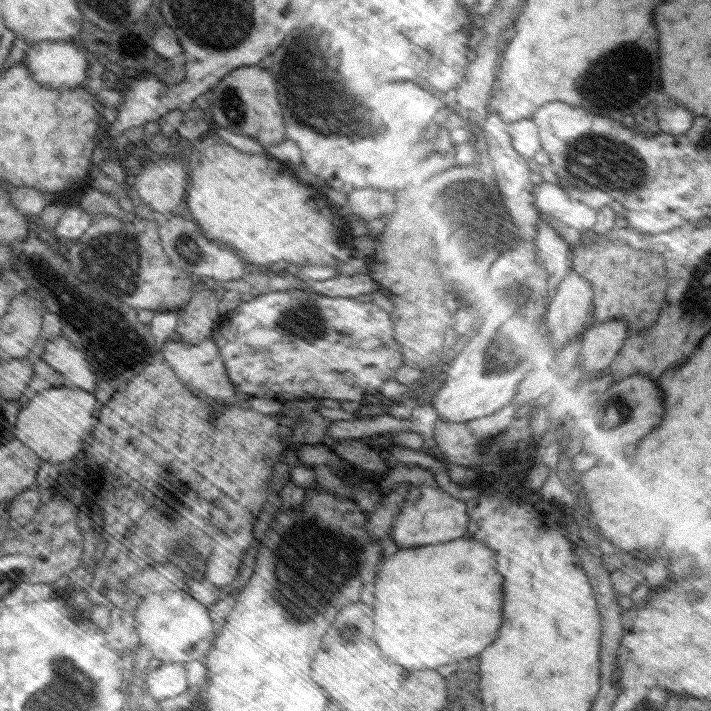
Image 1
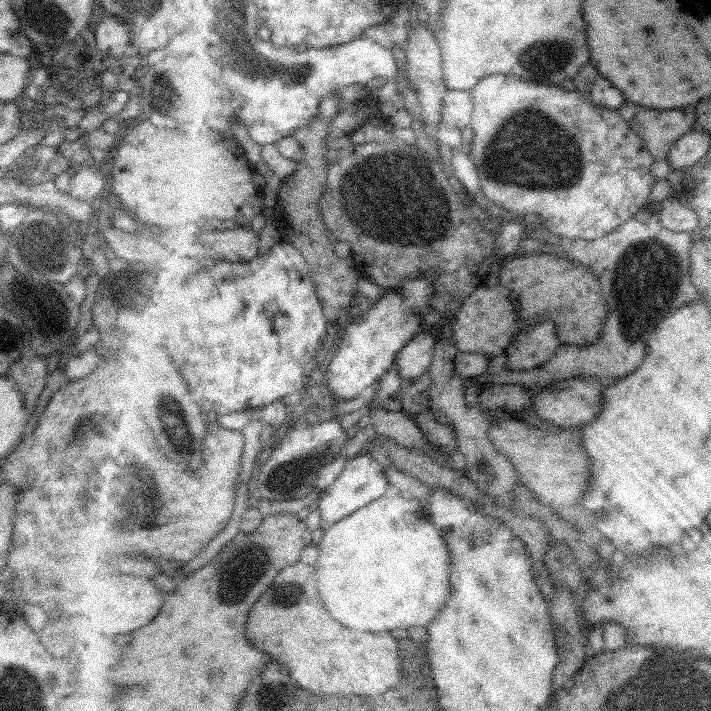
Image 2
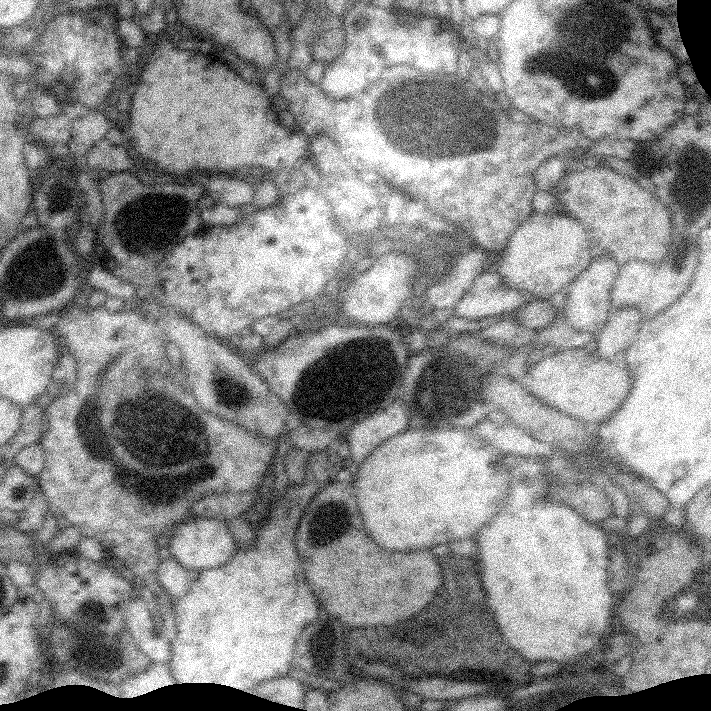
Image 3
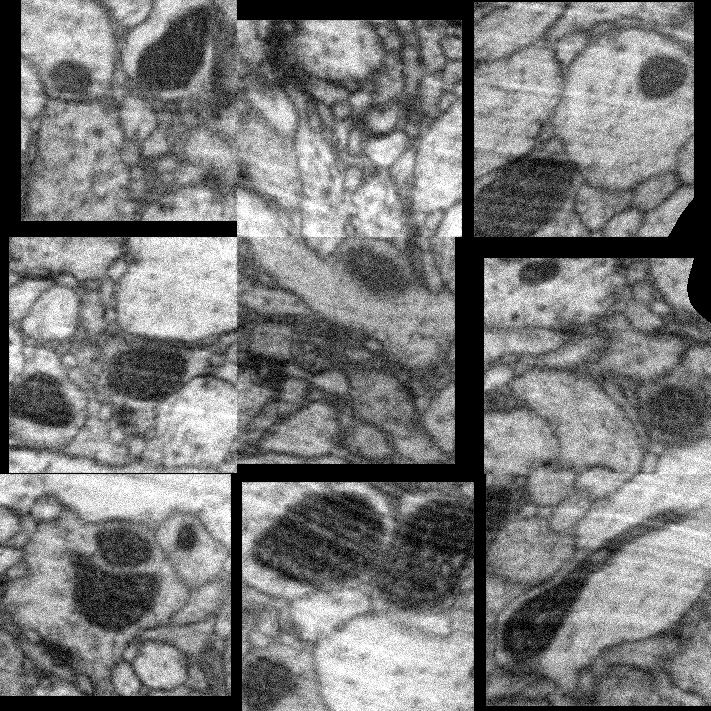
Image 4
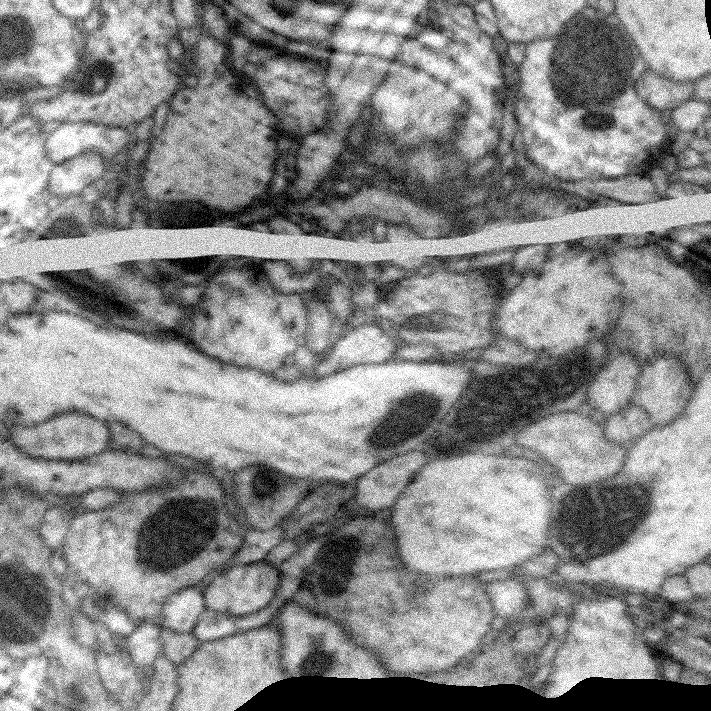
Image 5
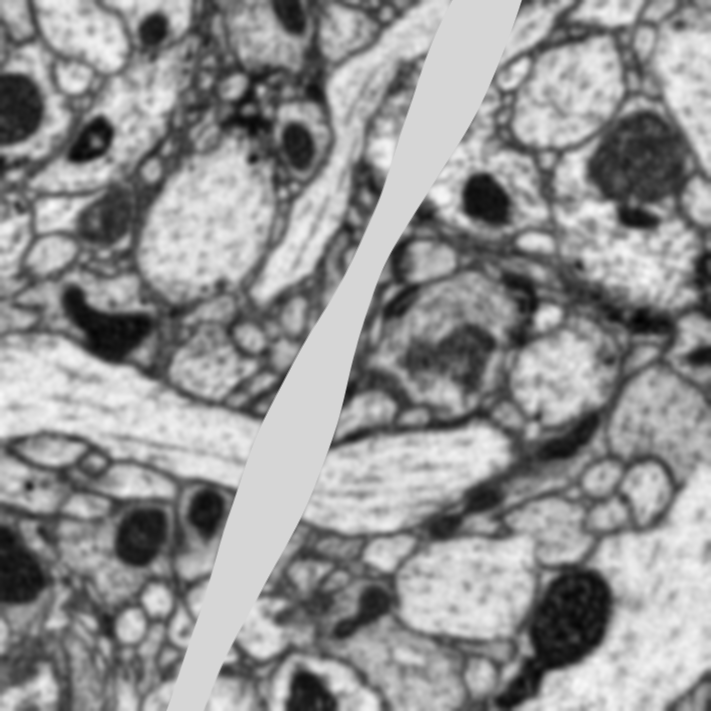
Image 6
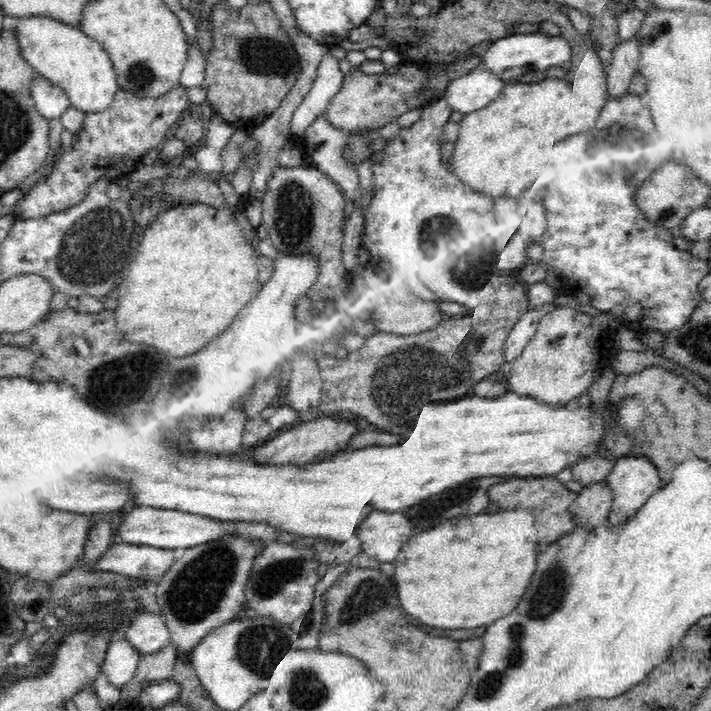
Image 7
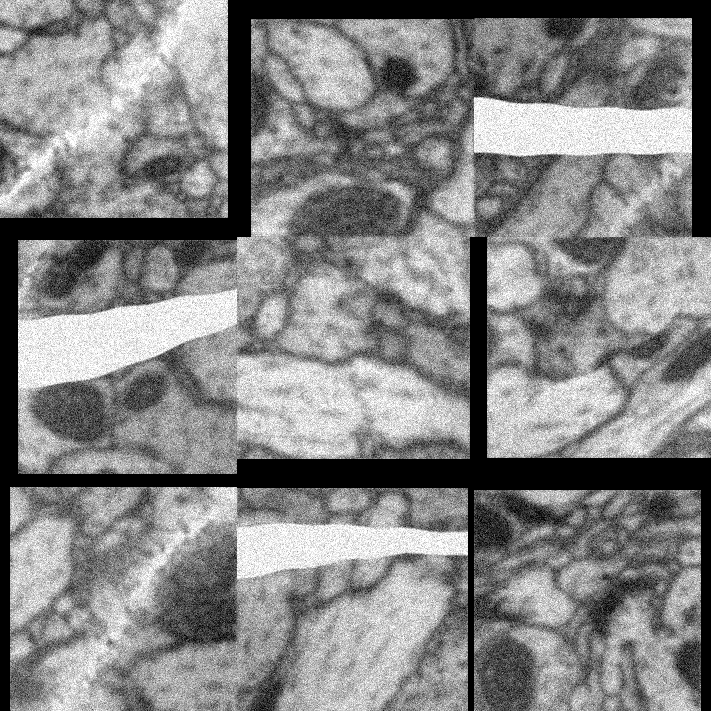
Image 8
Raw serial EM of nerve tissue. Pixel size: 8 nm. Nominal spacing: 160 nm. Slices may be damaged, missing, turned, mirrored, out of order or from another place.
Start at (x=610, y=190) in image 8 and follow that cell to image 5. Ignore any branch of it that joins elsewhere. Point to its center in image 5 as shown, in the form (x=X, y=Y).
(x=144, y=642)

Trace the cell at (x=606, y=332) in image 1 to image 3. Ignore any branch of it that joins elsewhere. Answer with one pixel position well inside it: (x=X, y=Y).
(x=588, y=305)

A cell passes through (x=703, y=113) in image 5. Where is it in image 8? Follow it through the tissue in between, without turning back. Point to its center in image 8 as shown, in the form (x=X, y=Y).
(x=198, y=182)

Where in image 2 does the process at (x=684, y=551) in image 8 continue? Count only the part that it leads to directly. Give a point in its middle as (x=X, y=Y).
(x=274, y=92)

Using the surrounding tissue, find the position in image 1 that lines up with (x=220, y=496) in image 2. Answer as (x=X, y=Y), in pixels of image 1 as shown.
(x=254, y=482)

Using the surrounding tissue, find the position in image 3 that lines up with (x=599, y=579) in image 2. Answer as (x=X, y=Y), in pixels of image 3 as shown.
(x=648, y=497)

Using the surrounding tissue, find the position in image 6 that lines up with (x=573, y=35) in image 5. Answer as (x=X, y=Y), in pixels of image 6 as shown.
(x=618, y=130)

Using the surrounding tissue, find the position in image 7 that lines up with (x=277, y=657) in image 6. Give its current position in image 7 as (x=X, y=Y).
(x=245, y=687)

